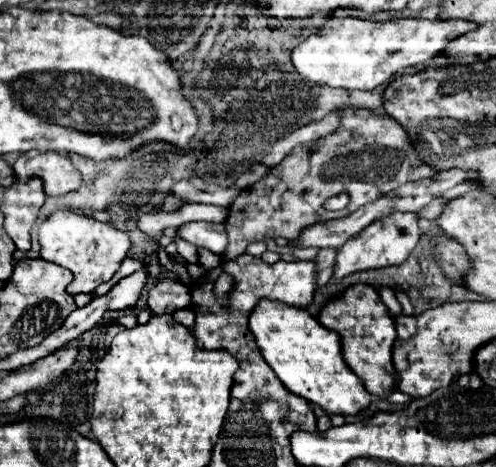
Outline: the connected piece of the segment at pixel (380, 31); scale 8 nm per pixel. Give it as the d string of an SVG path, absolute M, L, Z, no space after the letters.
M355 17L329 19L317 33L309 35L293 49L291 63L299 75L317 85L375 89L393 79L399 69L413 67L437 57L449 41L473 29L477 29L477 25L463 19L393 19L385 23L363 21Z

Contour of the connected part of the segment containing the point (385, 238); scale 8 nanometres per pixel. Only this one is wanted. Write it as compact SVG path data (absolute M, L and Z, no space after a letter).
M393 213L381 221L375 221L369 227L365 227L361 235L353 237L353 241L347 241L341 249L337 249L333 279L339 281L359 271L401 265L405 263L409 253L415 249L419 237L421 237L421 229L419 229L419 219L415 213Z

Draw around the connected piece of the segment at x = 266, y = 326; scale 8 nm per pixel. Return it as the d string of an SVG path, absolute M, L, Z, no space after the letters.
M261 299L249 317L249 325L265 361L293 395L299 395L311 405L317 405L333 415L357 415L369 407L371 395L343 359L341 335L323 327L309 315L309 311L281 301Z

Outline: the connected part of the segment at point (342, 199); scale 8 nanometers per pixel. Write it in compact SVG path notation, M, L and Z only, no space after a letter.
M347 192L340 193L337 196L330 197L326 200L324 207L329 211L336 211L345 208L349 203Z

